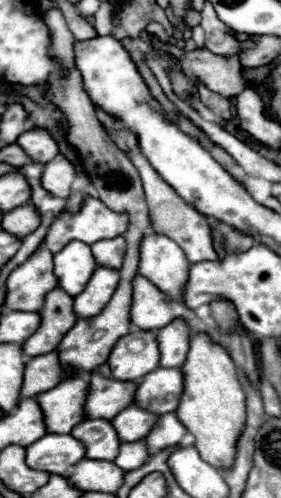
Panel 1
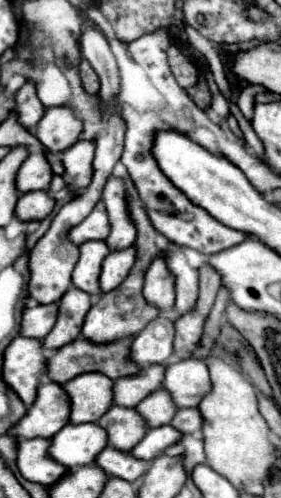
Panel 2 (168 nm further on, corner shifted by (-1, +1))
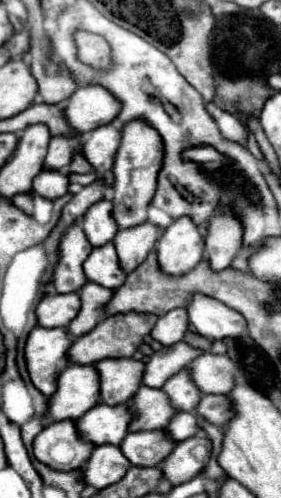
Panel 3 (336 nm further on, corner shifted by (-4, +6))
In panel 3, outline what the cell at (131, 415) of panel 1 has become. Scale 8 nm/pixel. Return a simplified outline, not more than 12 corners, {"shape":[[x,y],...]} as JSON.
{"shape":[[187,370],[163,384],[169,404],[177,412],[191,412],[201,398],[191,386]]}

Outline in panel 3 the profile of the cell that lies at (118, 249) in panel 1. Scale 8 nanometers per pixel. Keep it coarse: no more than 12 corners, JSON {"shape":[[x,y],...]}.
{"shape":[[125,124],[113,174],[119,230],[147,220],[163,160],[159,132]]}

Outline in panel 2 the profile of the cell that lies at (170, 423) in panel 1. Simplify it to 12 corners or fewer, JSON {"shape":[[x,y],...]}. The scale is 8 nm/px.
{"shape":[[198,407],[180,409],[172,425],[182,433],[202,429],[204,417]]}

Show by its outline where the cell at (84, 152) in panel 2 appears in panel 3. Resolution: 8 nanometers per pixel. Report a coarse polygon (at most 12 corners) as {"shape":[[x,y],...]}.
{"shape":[[99,126],[89,132],[81,154],[95,174],[113,168],[119,130]]}

